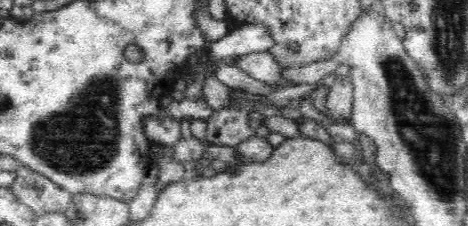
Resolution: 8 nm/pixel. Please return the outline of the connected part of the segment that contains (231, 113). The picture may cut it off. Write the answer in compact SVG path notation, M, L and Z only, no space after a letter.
M230 89L230 96L230 105L214 110L206 120L208 144L234 147L252 136L249 114L262 107L261 95Z

